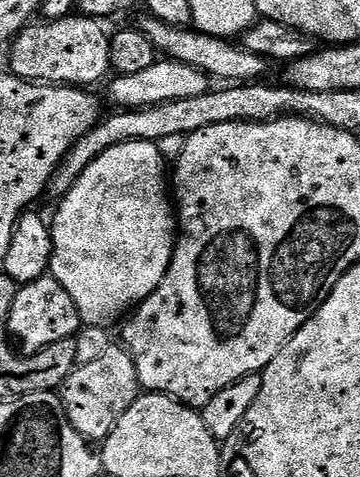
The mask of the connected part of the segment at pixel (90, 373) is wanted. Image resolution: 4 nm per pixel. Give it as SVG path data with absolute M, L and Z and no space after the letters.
M111 344L100 359L93 363L79 365L60 390L62 406L66 409L66 417L80 431L80 435L91 443L106 440L116 423L124 419L124 411L136 403L140 396L140 386L136 375L136 363L132 355L121 344Z

